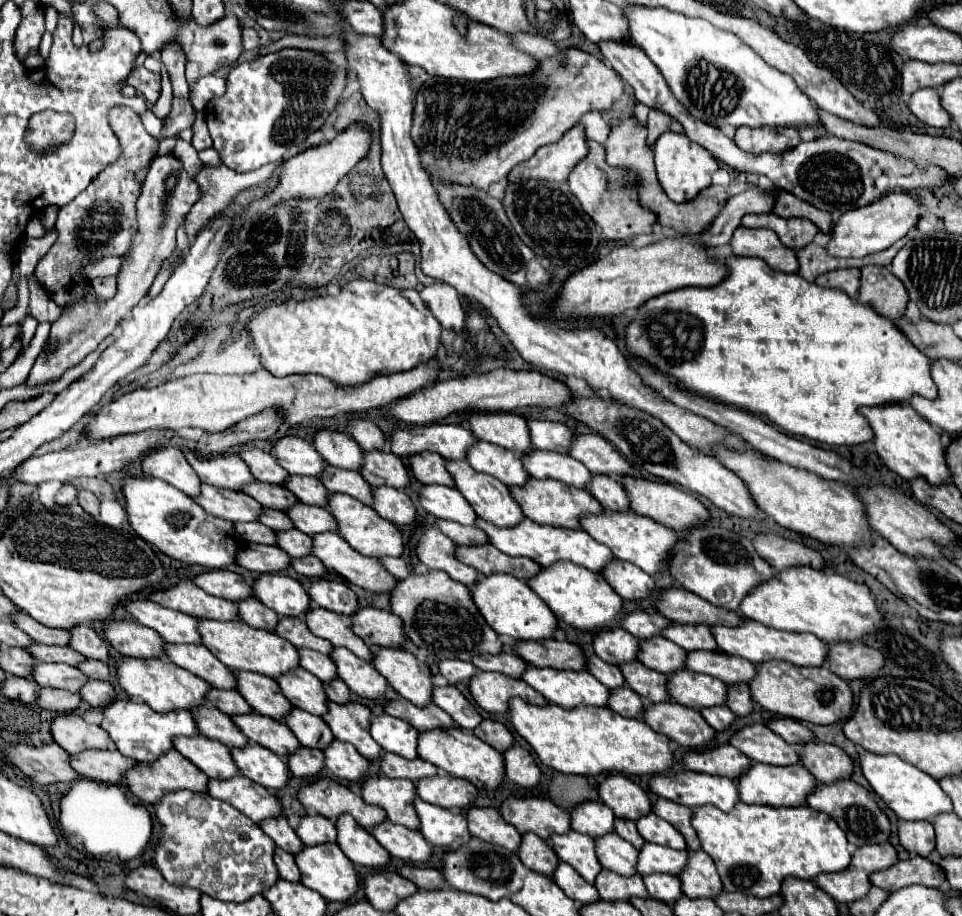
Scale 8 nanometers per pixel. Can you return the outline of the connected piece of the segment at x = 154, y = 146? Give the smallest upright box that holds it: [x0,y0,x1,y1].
[35,107,159,311]

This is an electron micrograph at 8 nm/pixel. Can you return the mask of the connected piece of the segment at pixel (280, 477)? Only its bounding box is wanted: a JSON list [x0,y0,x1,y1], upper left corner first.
[239,449,289,485]

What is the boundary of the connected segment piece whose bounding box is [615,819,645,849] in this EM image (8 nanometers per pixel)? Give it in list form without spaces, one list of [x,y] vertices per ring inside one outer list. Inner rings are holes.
[[[615,819],[615,833],[621,835],[625,841],[629,841],[631,845],[635,845],[637,849],[641,849],[645,845],[645,839],[639,835],[637,827],[633,821],[625,821],[625,819]]]

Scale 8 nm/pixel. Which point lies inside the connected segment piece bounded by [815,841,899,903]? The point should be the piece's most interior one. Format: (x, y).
(853, 884)

